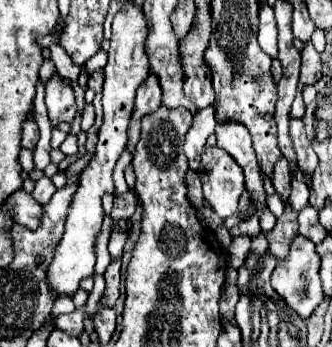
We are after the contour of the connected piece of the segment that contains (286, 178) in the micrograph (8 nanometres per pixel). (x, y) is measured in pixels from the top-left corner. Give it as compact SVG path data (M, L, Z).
M280 157L274 163L274 169L272 169L272 185L280 193L280 197L284 201L288 201L288 197L290 197L290 173L288 173L288 161L284 161L284 157Z

